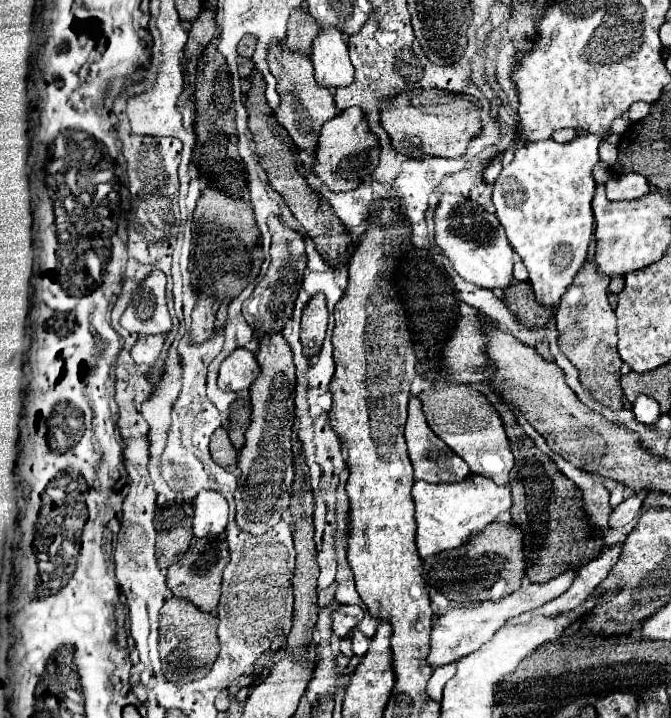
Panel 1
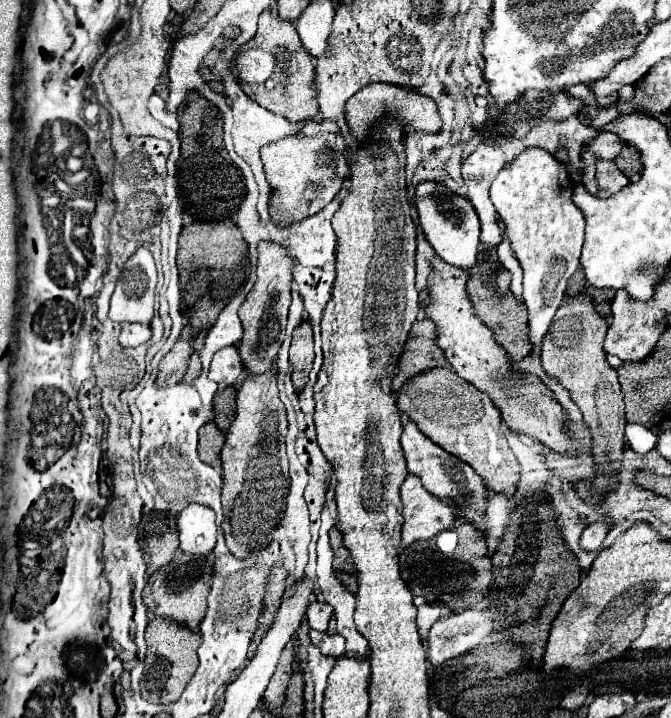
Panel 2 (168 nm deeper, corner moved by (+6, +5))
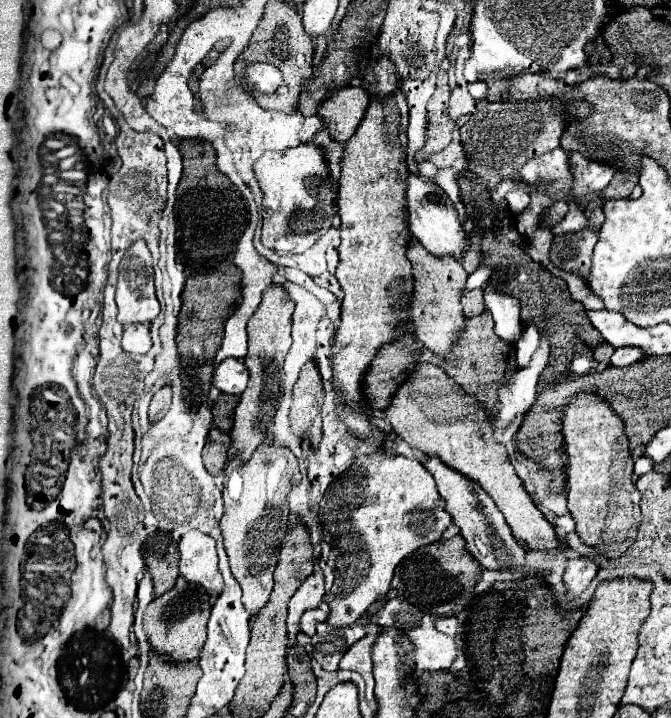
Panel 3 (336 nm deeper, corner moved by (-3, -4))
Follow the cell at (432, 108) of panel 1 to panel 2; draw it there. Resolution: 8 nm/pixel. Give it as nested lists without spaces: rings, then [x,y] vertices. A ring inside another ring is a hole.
[[[372,83],[372,85],[366,85],[360,93],[352,95],[346,101],[346,119],[348,119],[348,125],[354,133],[354,137],[364,141],[368,137],[368,127],[372,127],[372,123],[376,119],[380,119],[380,115],[384,115],[384,111],[392,111],[392,115],[396,115],[396,123],[400,123],[402,131],[406,127],[412,127],[416,131],[438,133],[440,127],[442,127],[440,111],[438,111],[436,101],[432,101],[432,97],[420,95],[420,93],[416,93],[412,89],[406,89],[406,87],[400,87],[400,85]]]

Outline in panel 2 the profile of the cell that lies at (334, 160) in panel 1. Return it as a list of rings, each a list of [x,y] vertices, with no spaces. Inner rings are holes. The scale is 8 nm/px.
[[[330,119],[308,121],[296,135],[262,147],[266,179],[274,189],[274,197],[270,201],[272,221],[290,225],[326,207],[342,189],[342,183],[348,179],[350,167],[344,159],[346,151],[348,145],[340,133],[340,127]]]

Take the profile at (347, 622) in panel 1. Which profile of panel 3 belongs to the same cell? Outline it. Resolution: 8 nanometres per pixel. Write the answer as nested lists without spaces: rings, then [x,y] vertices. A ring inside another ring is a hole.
[[[321,608],[305,610],[301,620],[299,620],[299,630],[305,632],[307,636],[313,636],[315,634],[315,626],[319,622],[325,622],[325,620],[327,620],[327,610],[321,610]]]

